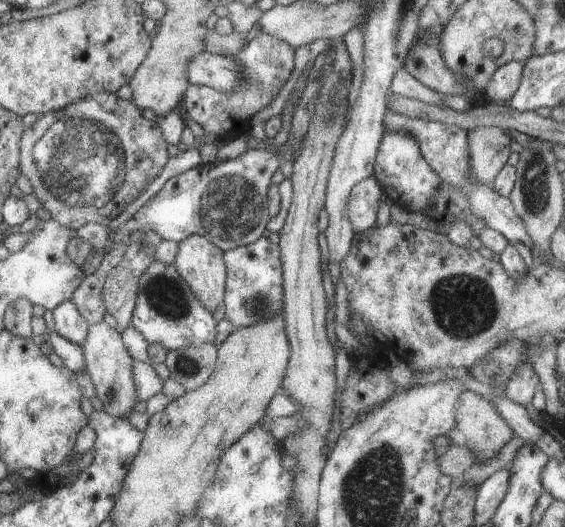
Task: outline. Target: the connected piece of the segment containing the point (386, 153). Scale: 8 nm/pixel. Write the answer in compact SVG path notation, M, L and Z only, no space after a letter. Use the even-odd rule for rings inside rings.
M403 130L385 131L372 166L372 177L397 207L423 215L432 207L433 202L434 211L434 196L438 185L441 187L441 181L423 160L417 141Z

